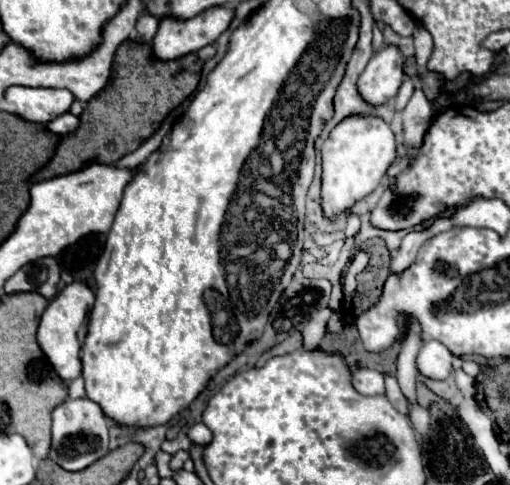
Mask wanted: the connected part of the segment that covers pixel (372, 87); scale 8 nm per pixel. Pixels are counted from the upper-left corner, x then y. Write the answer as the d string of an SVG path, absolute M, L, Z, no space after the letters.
M385 45L377 51L357 81L361 97L373 105L391 101L405 79L403 63L405 57L395 45Z

